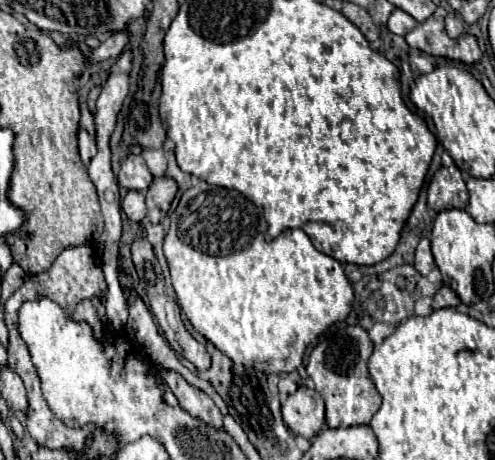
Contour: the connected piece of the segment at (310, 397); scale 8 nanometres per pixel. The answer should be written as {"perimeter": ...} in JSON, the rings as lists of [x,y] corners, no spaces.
{"perimeter":[[[300,386],[282,404],[282,420],[296,434],[314,438],[325,426],[325,404],[316,390]]]}

